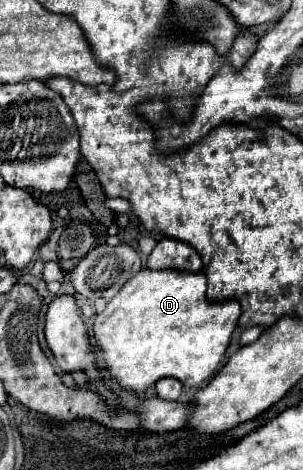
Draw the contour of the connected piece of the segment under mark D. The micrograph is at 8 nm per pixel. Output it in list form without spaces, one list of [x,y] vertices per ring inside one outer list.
[[[142,269],[126,281],[120,293],[110,299],[106,309],[96,315],[92,333],[98,349],[104,351],[102,369],[106,369],[122,389],[144,395],[150,385],[164,377],[174,377],[188,387],[200,387],[202,381],[212,377],[224,357],[230,335],[238,325],[238,313],[240,309],[236,301],[226,301],[226,305],[210,305],[206,301],[204,273],[162,273]]]

